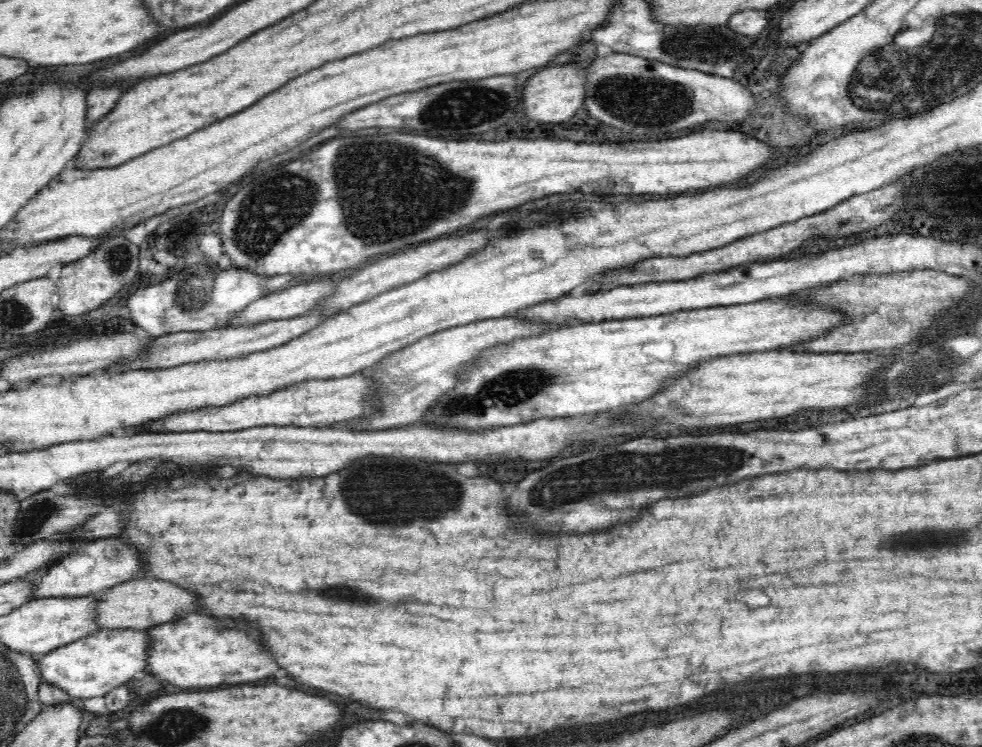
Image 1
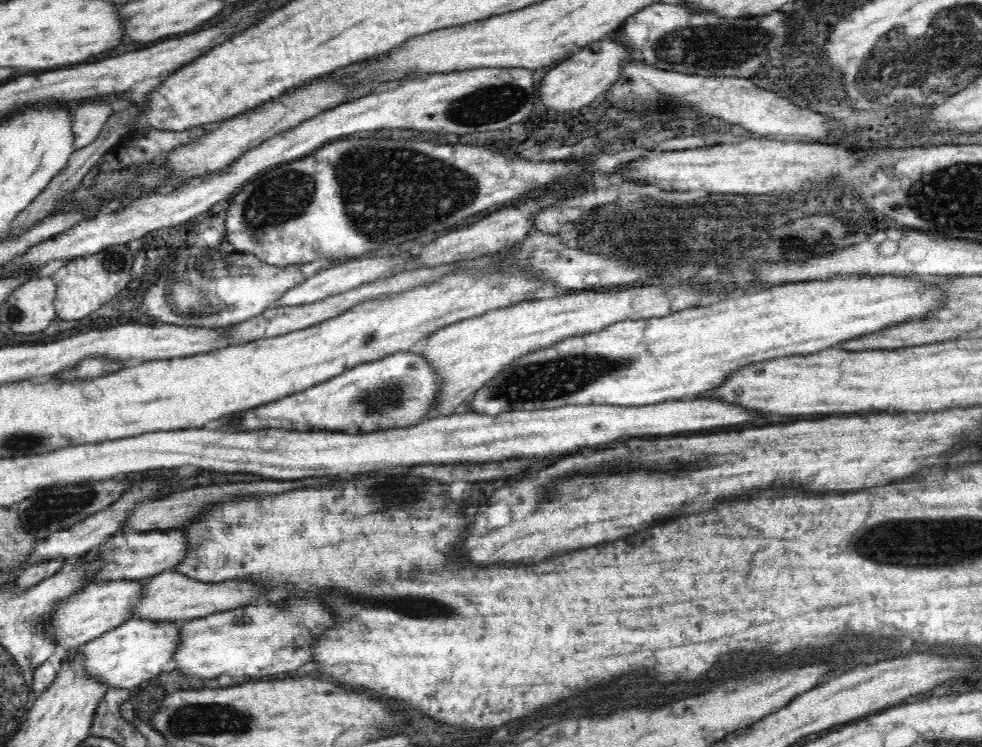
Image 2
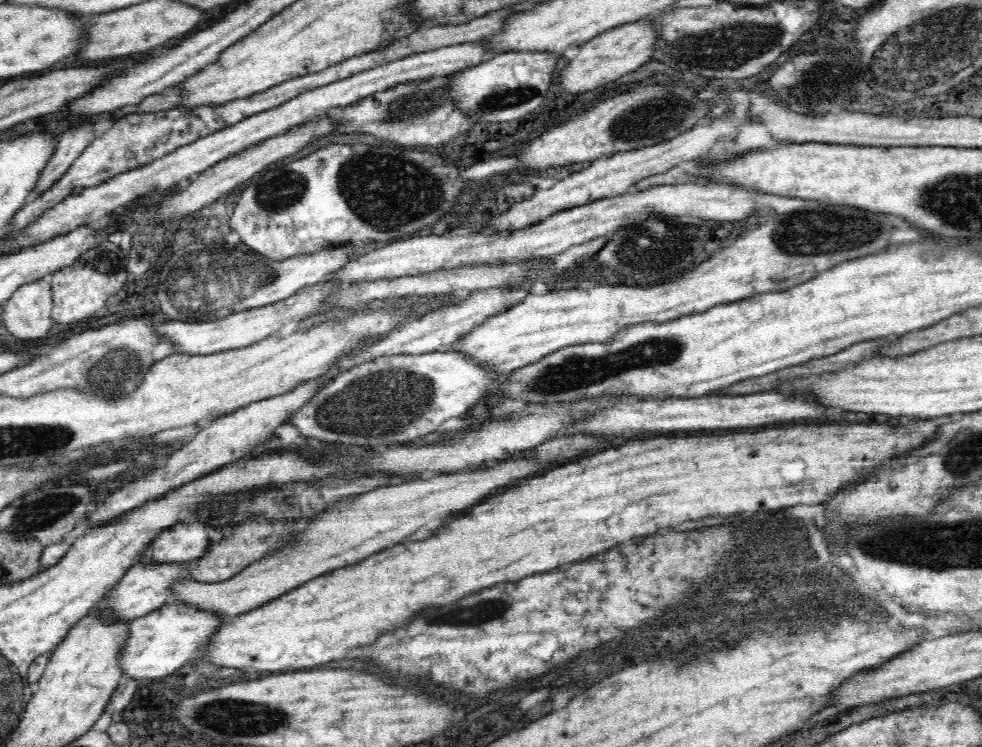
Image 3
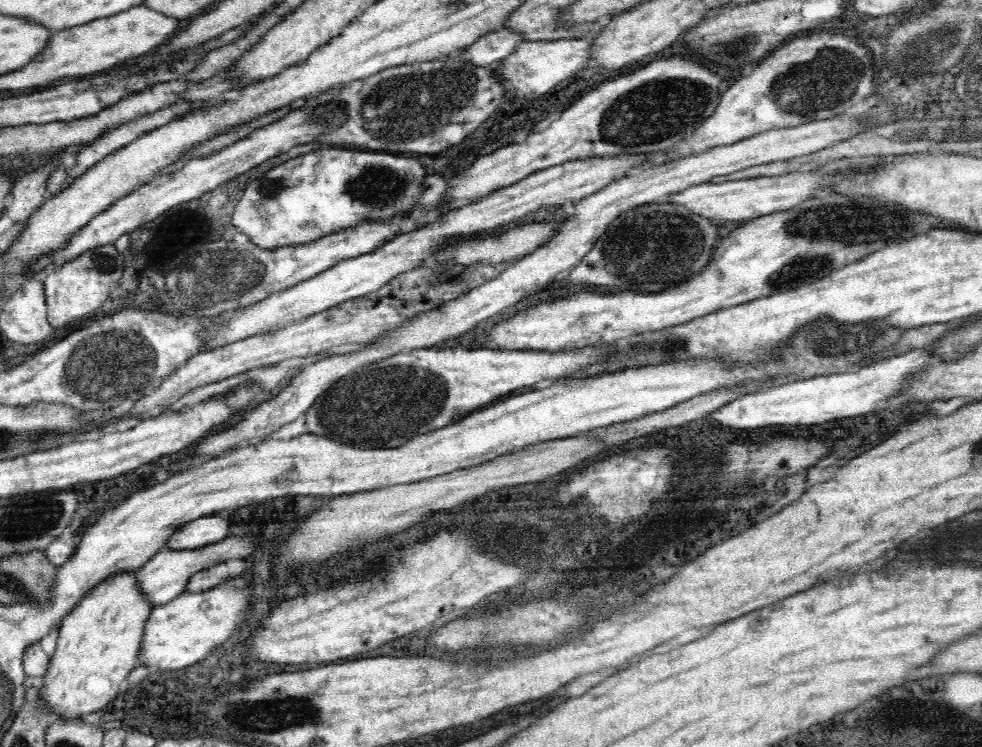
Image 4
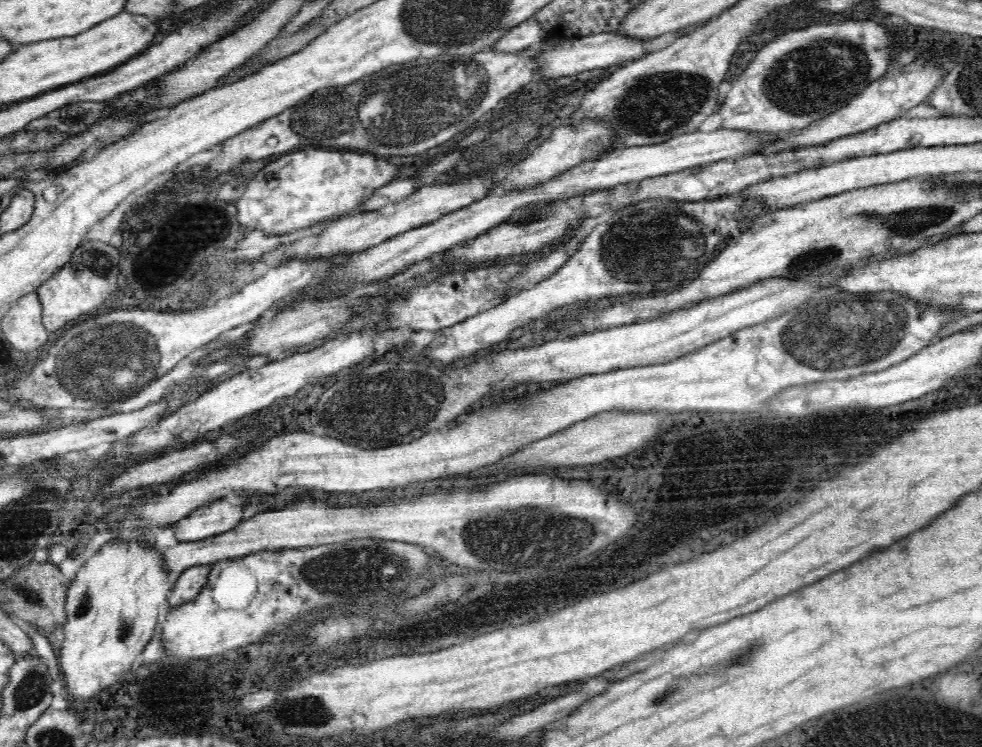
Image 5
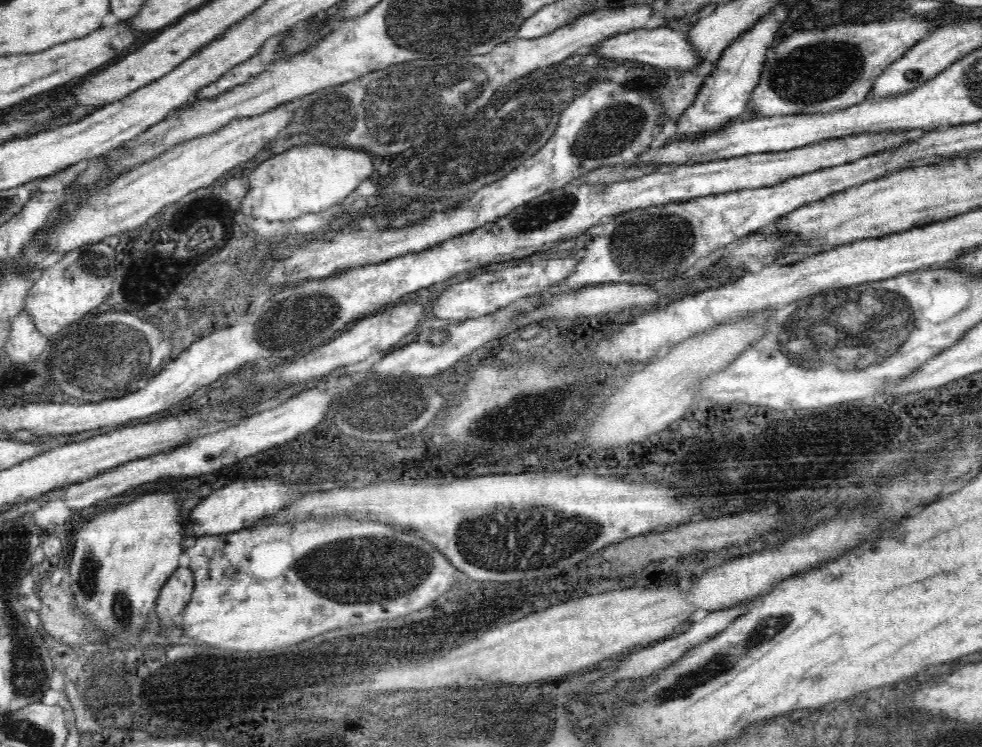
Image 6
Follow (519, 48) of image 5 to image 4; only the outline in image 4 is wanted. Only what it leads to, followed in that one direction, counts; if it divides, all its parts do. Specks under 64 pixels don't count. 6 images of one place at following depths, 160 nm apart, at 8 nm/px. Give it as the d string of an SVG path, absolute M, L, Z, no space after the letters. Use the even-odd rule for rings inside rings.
M504 27L476 41L468 49L458 52L458 57L464 57L464 61L470 61L472 65L485 67L495 66L508 58L524 42L521 34Z

